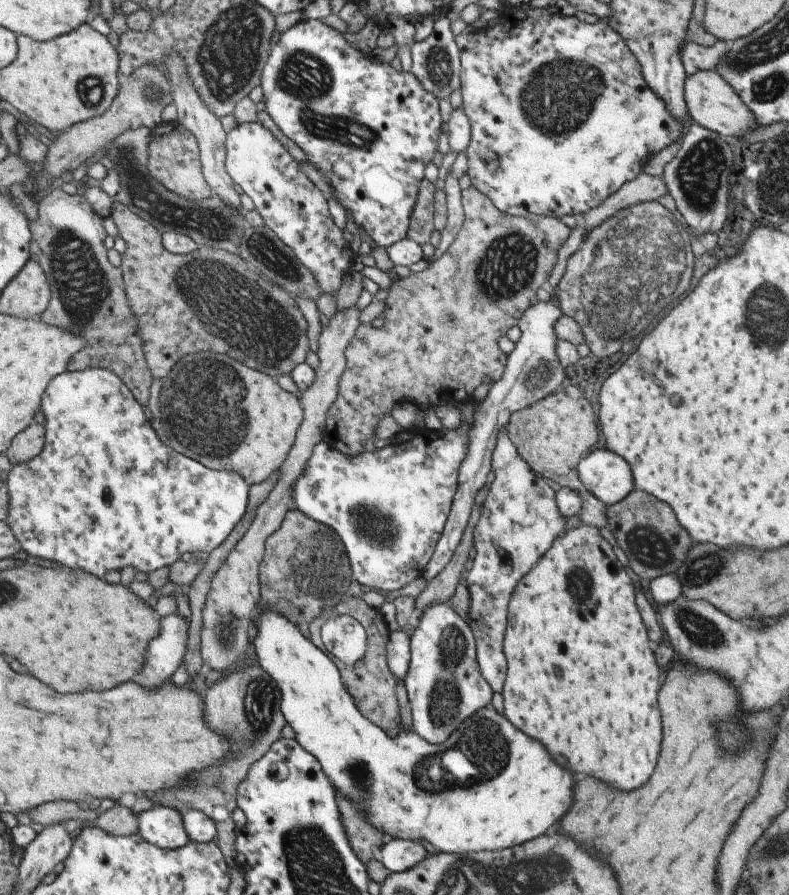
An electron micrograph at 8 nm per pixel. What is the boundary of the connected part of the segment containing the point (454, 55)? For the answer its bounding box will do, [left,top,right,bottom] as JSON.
[409,16,460,98]

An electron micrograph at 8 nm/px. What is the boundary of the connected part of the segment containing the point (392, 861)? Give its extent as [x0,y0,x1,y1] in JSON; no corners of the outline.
[380,839,430,873]

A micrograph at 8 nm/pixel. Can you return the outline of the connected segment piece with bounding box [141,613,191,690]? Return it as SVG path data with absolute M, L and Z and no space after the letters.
M169 615L162 618L161 634L150 642L147 650L147 664L145 664L145 678L141 680L147 688L157 688L159 684L167 682L179 668L187 652L190 622L181 616Z

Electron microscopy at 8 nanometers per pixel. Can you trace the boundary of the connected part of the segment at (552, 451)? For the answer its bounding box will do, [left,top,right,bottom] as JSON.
[506,385,607,526]

